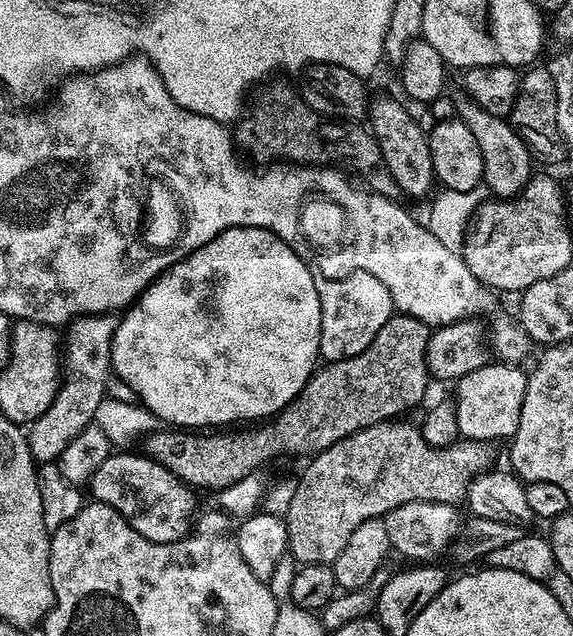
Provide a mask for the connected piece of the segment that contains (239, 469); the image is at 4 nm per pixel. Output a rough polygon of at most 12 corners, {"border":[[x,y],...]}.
{"border":[[394,313],[291,405],[224,432],[157,428],[144,453],[220,492],[421,406],[431,327]]}

